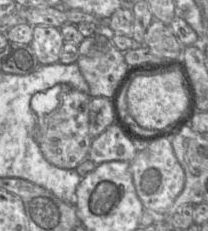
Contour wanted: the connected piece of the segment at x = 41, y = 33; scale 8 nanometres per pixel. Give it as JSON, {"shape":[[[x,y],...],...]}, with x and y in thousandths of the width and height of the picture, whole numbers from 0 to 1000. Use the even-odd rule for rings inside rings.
{"shape":[[[212,108],[159,113],[144,195],[197,281],[284,268],[308,186],[288,126]]]}

